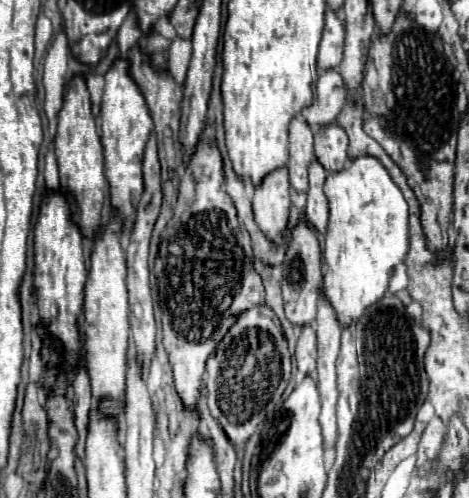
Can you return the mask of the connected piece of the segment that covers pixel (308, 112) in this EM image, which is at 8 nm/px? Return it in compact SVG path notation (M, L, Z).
M327 70L327 74L319 74L313 104L305 108L301 114L309 126L329 126L337 120L343 106L345 106L343 78L339 78L337 70Z

